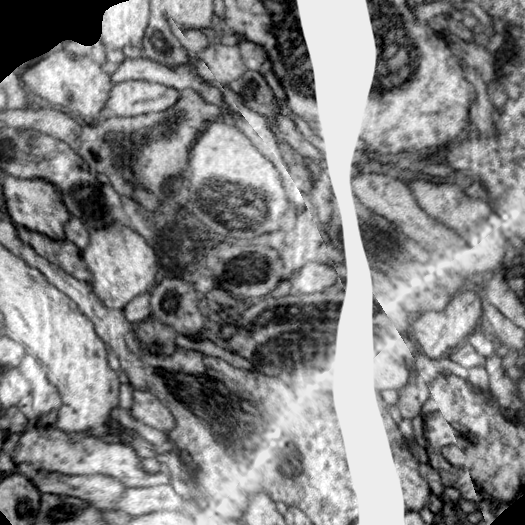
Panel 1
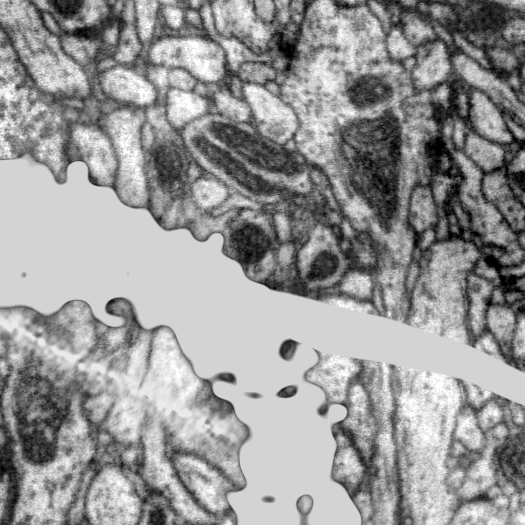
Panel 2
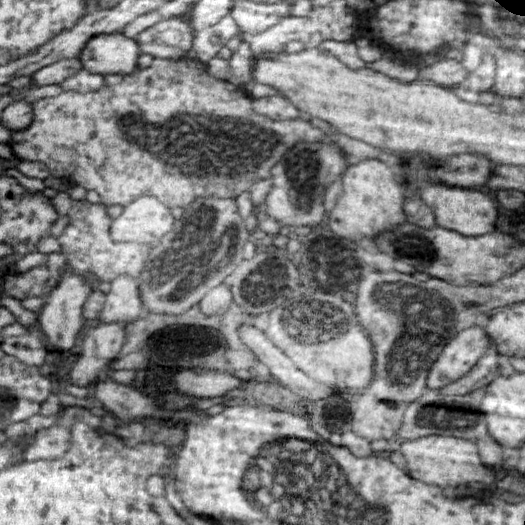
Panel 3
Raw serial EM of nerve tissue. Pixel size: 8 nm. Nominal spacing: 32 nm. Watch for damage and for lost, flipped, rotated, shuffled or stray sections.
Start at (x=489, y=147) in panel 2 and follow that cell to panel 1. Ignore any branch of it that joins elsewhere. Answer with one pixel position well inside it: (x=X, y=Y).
(x=163, y=496)

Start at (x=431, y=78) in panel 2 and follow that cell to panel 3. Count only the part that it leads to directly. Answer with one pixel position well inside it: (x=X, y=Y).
(x=114, y=53)

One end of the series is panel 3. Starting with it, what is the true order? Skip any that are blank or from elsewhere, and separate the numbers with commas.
3, 1, 2

